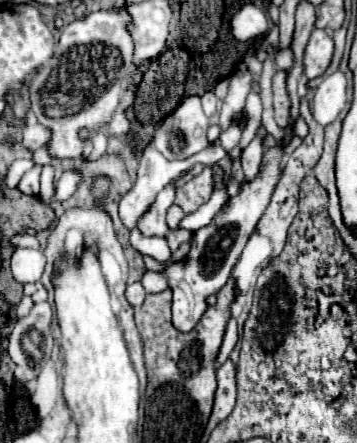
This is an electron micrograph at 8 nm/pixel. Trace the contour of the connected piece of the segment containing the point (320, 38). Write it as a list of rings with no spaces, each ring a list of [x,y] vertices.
[[[313,30],[309,44],[305,48],[305,74],[307,78],[317,78],[321,76],[331,62],[333,56],[333,38],[329,36],[327,30]]]

